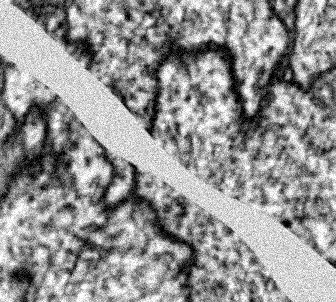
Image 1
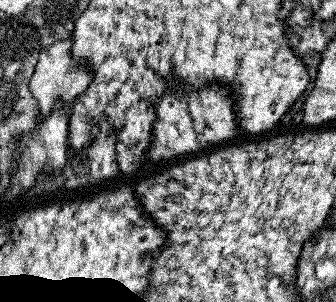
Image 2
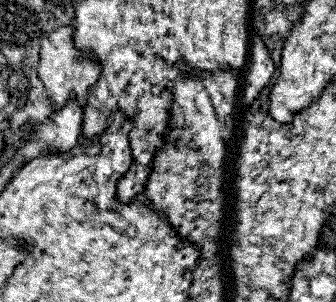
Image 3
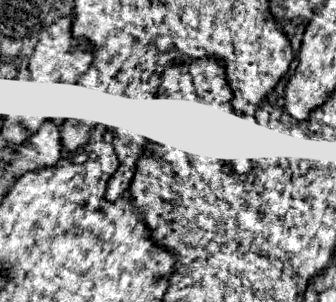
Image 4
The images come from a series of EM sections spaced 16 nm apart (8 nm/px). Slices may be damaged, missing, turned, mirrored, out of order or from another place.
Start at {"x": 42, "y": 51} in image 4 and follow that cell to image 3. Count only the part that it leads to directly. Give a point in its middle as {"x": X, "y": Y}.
{"x": 67, "y": 70}

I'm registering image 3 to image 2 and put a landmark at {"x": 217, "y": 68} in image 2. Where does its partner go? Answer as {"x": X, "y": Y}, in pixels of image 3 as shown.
{"x": 226, "y": 54}

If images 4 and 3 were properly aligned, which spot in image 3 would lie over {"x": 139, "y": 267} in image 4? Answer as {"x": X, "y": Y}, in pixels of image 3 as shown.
{"x": 168, "y": 260}

